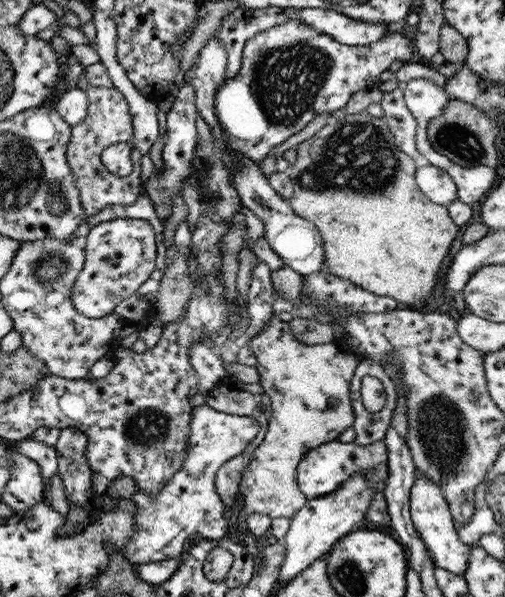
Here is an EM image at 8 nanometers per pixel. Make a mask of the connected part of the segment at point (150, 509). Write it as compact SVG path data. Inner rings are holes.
M208 406L193 409L189 450L181 470L165 483L160 493L138 490L131 498L136 505L135 532L124 547L125 559L133 565L163 561L185 553L188 542L195 537L224 538L229 523L223 517L226 507L216 487L216 474L229 459L241 456L259 431L260 424L253 418L223 414Z

